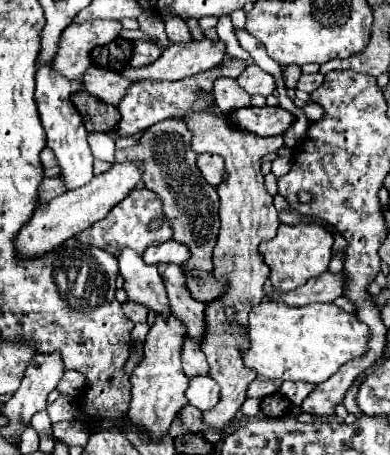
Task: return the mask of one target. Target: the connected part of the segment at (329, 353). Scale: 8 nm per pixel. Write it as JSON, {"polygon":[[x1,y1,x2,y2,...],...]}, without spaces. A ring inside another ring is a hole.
{"polygon":[[261,301,249,311,245,327,249,347,243,351,245,367,265,379,321,383,339,371,347,361,367,351,369,329,353,313,333,303,311,303,305,307,287,307,275,301]]}

